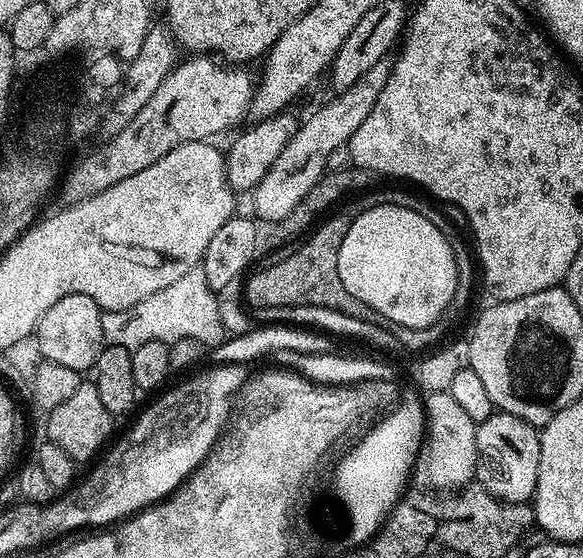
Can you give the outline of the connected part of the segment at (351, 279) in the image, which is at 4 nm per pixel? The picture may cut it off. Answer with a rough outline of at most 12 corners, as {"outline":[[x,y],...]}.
{"outline":[[425,211],[354,217],[340,282],[383,321],[430,328],[458,289]]}

